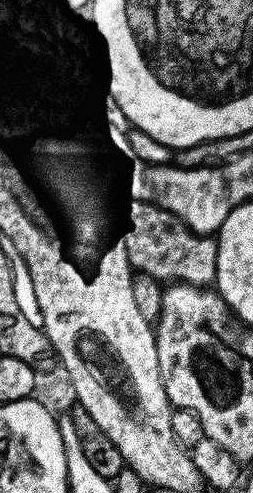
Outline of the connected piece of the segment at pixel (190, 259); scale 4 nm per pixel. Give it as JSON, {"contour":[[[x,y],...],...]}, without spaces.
{"contour":[[[138,199],[128,204],[129,223],[133,228],[123,235],[129,251],[130,264],[138,272],[158,281],[184,281],[194,285],[209,285],[217,277],[217,240],[198,235],[183,223],[178,223],[166,211]]]}

